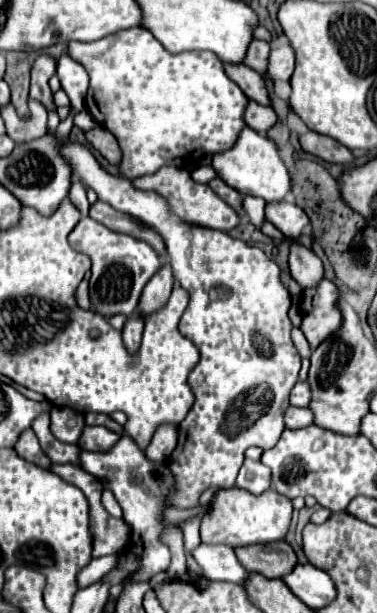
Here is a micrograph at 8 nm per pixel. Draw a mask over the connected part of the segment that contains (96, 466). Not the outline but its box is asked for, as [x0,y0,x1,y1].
[80,435,174,581]

